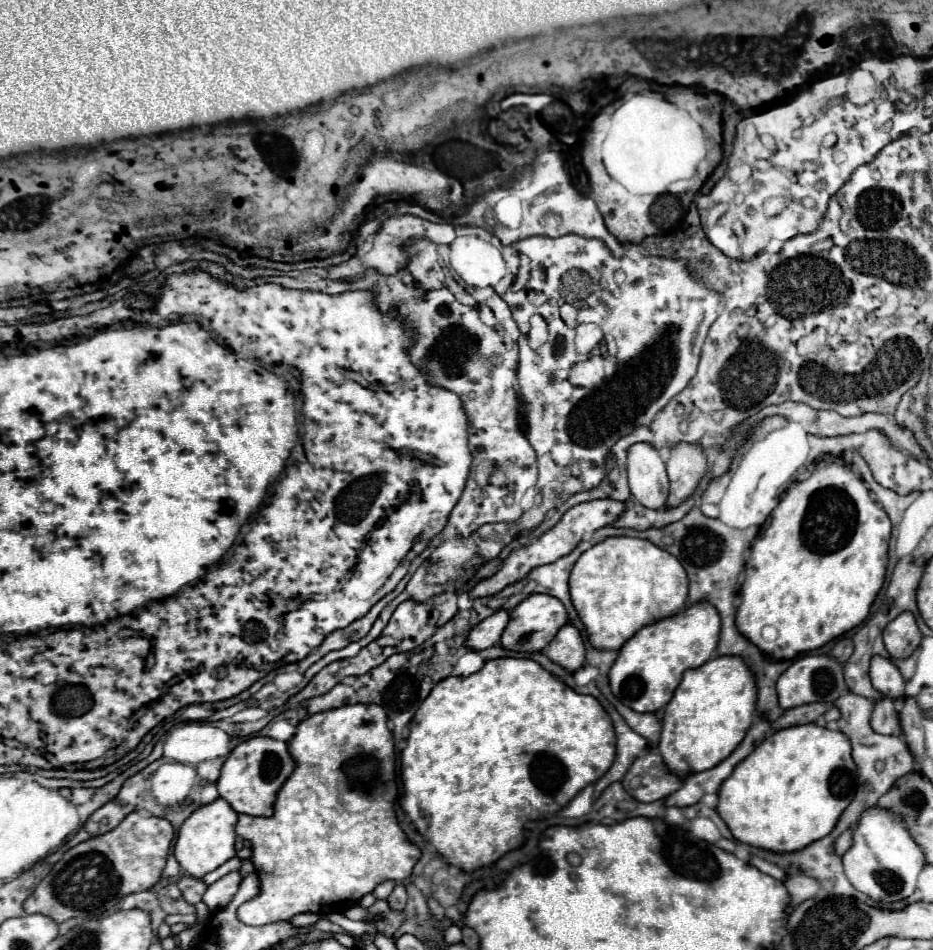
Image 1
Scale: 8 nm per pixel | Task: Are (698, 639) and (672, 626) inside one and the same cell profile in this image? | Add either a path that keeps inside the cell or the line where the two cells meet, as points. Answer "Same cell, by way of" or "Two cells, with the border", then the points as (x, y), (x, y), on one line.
Same cell, by way of (690, 633)

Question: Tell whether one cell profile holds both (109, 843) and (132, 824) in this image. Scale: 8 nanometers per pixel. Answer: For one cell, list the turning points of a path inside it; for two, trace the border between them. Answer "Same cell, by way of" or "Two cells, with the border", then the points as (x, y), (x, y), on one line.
Same cell, by way of (119, 831)

